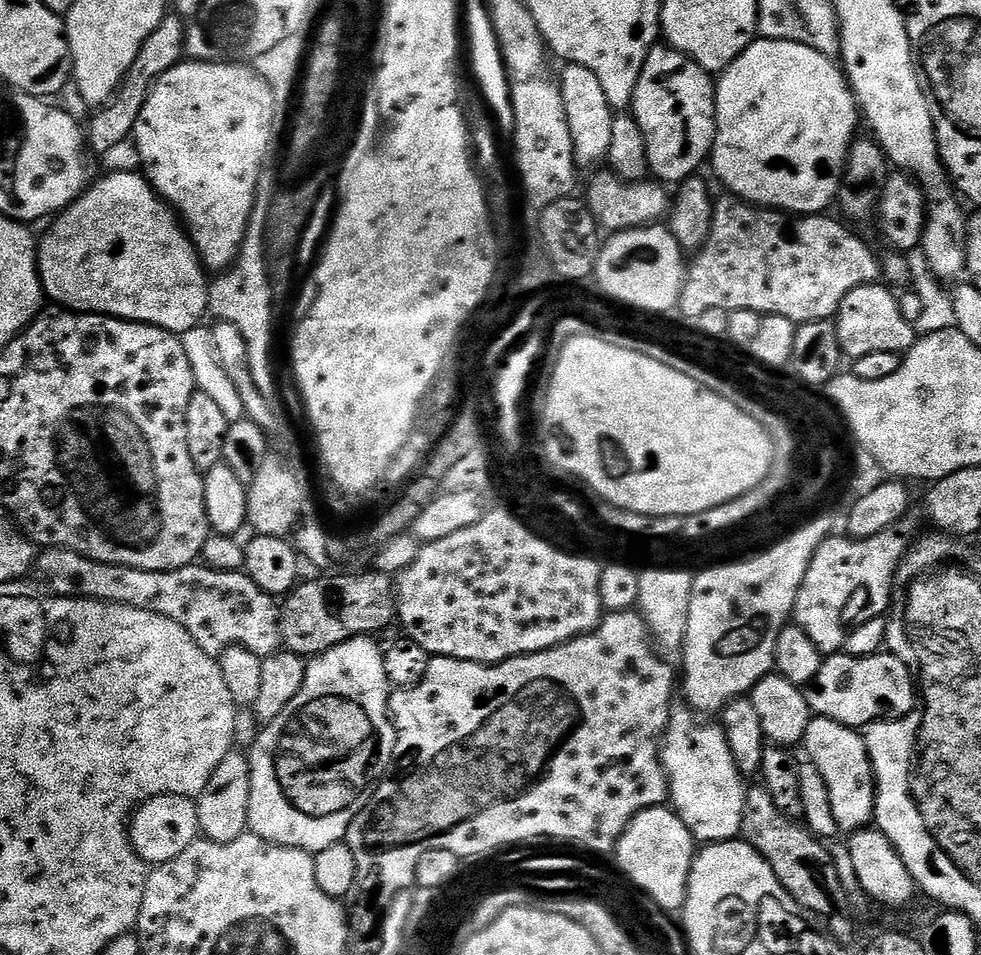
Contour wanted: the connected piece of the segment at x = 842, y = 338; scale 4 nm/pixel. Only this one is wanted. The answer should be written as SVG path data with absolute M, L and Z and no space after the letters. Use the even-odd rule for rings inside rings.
M877 282L850 290L834 317L836 333L845 357L857 360L875 352L905 353L918 339L917 329L898 310L898 296L891 287Z

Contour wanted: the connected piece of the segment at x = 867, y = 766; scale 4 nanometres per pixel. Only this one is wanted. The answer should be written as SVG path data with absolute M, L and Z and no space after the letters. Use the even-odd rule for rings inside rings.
M818 716L810 722L802 748L808 751L807 759L822 774L822 778L826 778L830 806L834 806L834 819L841 833L851 834L869 827L876 815L876 776L872 773L867 739L855 728L847 728L830 718Z

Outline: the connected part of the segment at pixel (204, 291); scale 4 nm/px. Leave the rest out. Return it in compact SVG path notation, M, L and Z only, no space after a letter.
M139 171L136 172L112 172L109 176L102 177L101 180L99 177L70 207L65 208L51 221L51 224L53 223L52 229L45 234L44 240L42 236L39 241L36 258L40 267L40 281L44 287L44 295L51 303L52 300L56 303L53 305L64 310L102 316L118 316L121 320L133 320L139 324L152 324L155 328L164 328L168 332L183 334L189 332L191 328L197 327L203 321L200 319L206 316L210 280L206 275L204 265L200 262L200 255L196 252L196 246L188 236L185 225L178 219L177 213L166 201L160 199L160 195L152 189L152 184L147 176Z

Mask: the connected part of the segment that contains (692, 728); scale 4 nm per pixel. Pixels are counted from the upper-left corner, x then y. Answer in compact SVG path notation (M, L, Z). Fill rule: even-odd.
M673 711L668 723L668 733L664 735L662 745L664 769L668 772L671 807L682 818L682 822L688 827L692 837L705 845L719 844L721 840L737 839L741 835L740 827L742 826L742 810L746 791L744 781L746 780L730 752L727 734L719 723L699 724L695 720L697 717L691 711L683 711Z

